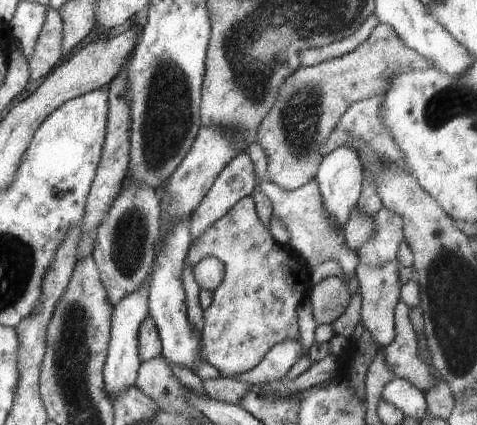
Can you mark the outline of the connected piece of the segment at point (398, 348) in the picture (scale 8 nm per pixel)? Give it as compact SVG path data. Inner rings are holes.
M400 299L394 314L396 339L381 352L385 365L395 377L408 380L425 395L425 390L435 383L435 374L439 373L435 367L424 363L418 354L417 335L409 318L410 309Z

